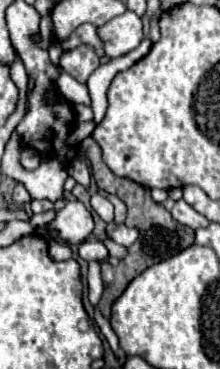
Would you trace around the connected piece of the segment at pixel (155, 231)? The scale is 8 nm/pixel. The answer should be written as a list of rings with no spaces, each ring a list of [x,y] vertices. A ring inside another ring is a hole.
[[[86,138],[80,148],[86,152],[90,164],[92,164],[92,176],[98,184],[100,190],[106,190],[108,194],[116,194],[126,206],[128,206],[128,218],[126,218],[126,226],[134,226],[140,230],[140,236],[138,240],[128,248],[128,256],[118,264],[118,268],[110,268],[110,272],[116,272],[114,280],[106,280],[108,288],[104,290],[102,294],[102,300],[100,300],[100,310],[106,318],[110,318],[110,308],[114,304],[114,300],[118,300],[122,296],[122,292],[126,290],[126,286],[138,276],[142,274],[146,268],[150,268],[152,264],[160,262],[160,260],[166,260],[168,256],[184,250],[186,244],[192,244],[192,232],[188,232],[184,226],[180,226],[178,222],[174,222],[174,218],[170,216],[170,212],[160,206],[158,202],[154,202],[150,198],[150,190],[140,186],[138,182],[132,182],[128,178],[120,178],[116,174],[112,174],[112,170],[108,170],[108,166],[104,166],[102,162],[102,154],[100,154],[100,146],[92,140],[92,138]]]

